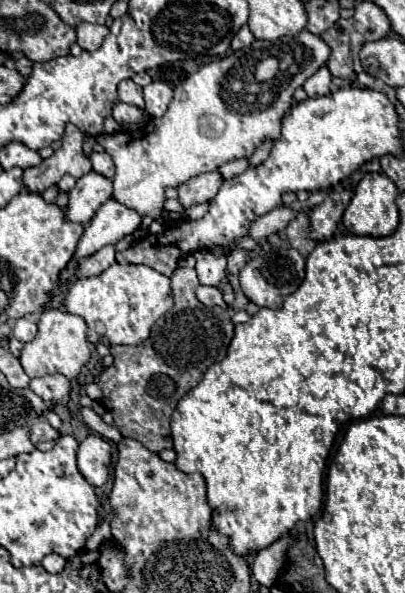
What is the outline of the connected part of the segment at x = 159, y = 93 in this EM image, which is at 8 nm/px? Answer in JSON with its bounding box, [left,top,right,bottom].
[145,81,173,117]

